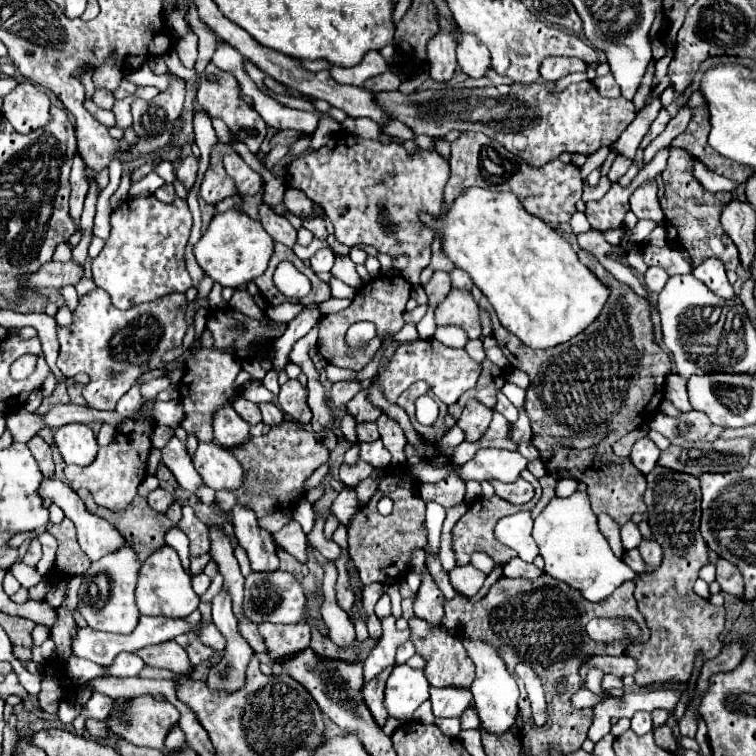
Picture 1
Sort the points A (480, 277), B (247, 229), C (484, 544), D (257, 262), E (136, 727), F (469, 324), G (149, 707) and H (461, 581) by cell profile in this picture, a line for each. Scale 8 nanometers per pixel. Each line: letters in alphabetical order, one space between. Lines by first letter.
A
B D
C
E G
F
H

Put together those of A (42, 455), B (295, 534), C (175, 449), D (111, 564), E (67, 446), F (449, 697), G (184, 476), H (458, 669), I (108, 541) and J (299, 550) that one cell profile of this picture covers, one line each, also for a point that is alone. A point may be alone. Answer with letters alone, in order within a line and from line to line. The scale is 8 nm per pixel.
A
B J
C G
D
E
F
H
I

